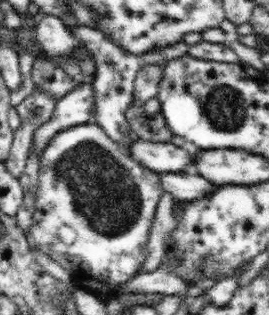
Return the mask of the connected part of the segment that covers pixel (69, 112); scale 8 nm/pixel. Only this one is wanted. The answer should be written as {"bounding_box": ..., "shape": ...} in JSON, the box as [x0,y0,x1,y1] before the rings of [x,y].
{"bounding_box":[28,80,95,159],"shape":[[[87,80],[57,100],[52,116],[38,130],[35,130],[28,148],[28,154],[36,153],[38,159],[49,140],[66,127],[78,126],[90,121],[90,110],[95,106],[95,93]]]}

